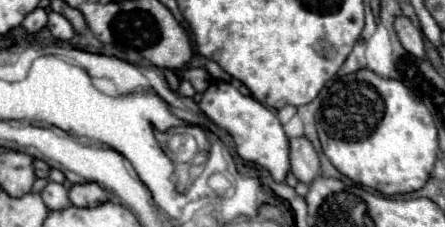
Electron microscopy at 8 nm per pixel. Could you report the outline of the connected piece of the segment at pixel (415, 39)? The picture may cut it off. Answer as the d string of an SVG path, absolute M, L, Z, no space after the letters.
M396 16L394 20L394 28L396 28L396 34L402 42L402 46L414 54L416 58L424 58L424 38L422 38L422 32L420 28L416 28L412 24L412 20L408 16Z

